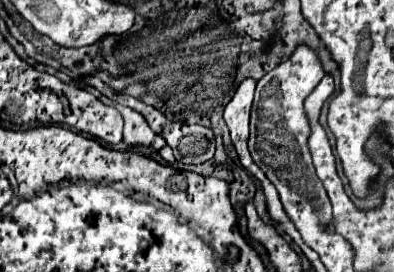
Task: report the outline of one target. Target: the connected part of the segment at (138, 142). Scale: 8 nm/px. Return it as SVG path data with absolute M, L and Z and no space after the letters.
M115 103L115 107L121 111L123 119L125 119L125 131L123 131L123 143L131 145L131 147L149 147L153 151L159 151L165 141L163 137L159 137L157 133L151 131L151 127L147 125L145 117L129 107L123 107L119 103Z

